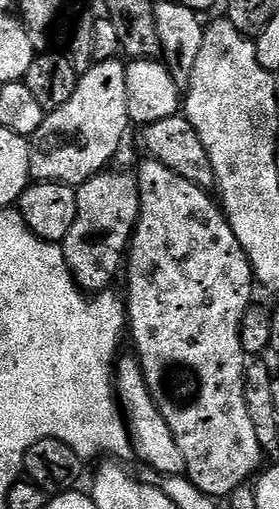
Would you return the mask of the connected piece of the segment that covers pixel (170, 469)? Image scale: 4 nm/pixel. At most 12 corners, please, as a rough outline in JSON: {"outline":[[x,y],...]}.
{"outline":[[138,358],[113,375],[134,457],[186,475],[185,456],[145,384]]}

